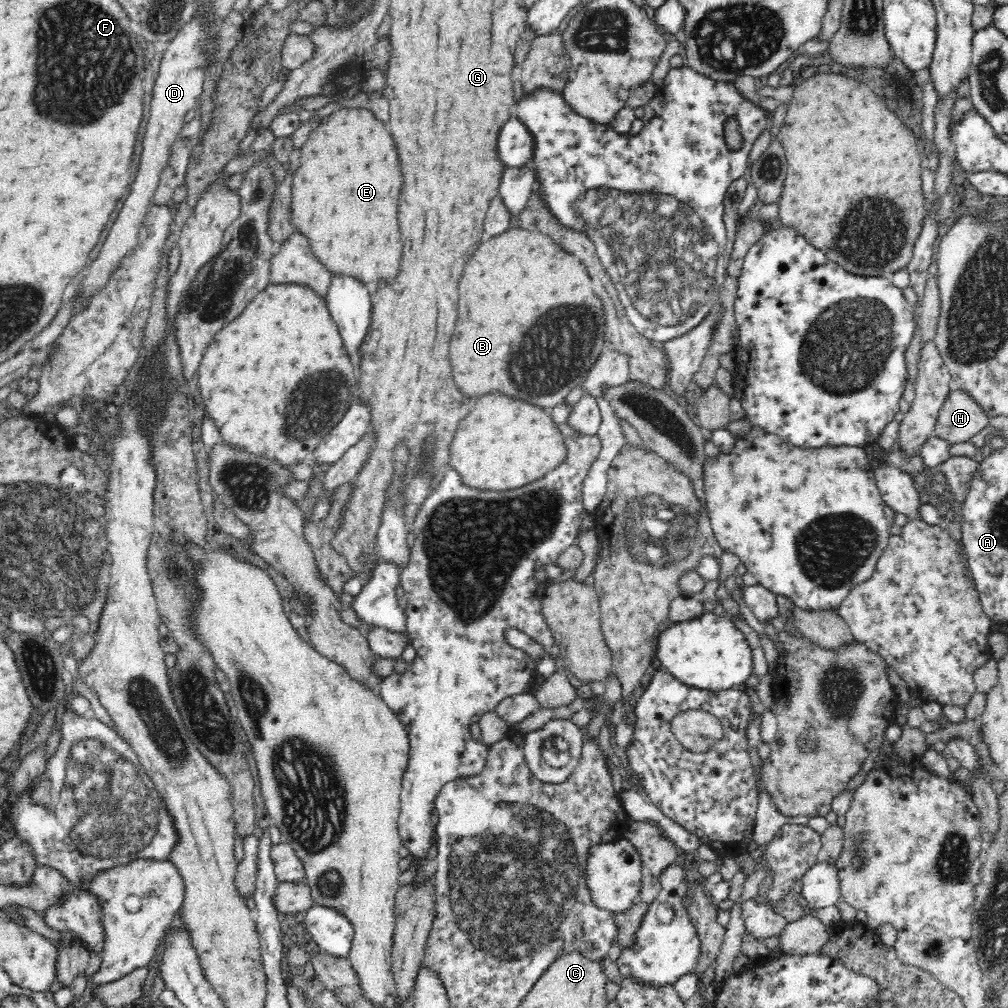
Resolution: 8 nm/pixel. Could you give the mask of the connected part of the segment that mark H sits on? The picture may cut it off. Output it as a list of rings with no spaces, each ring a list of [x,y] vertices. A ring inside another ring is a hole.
[[[952,385],[938,411],[935,435],[946,438],[952,445],[968,442],[989,423],[988,413],[975,396]]]

